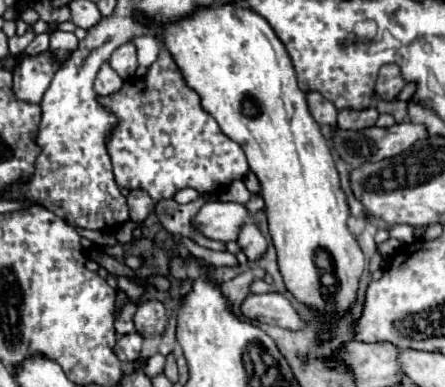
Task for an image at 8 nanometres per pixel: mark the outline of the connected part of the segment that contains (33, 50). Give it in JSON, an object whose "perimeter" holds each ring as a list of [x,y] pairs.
{"perimeter":[[[49,23],[49,31],[43,33],[43,35],[37,35],[37,37],[31,41],[31,45],[25,49],[25,53],[37,55],[37,53],[47,51],[47,49],[49,49],[49,39],[51,39],[51,35],[53,35],[55,31],[57,31],[57,23]]]}

